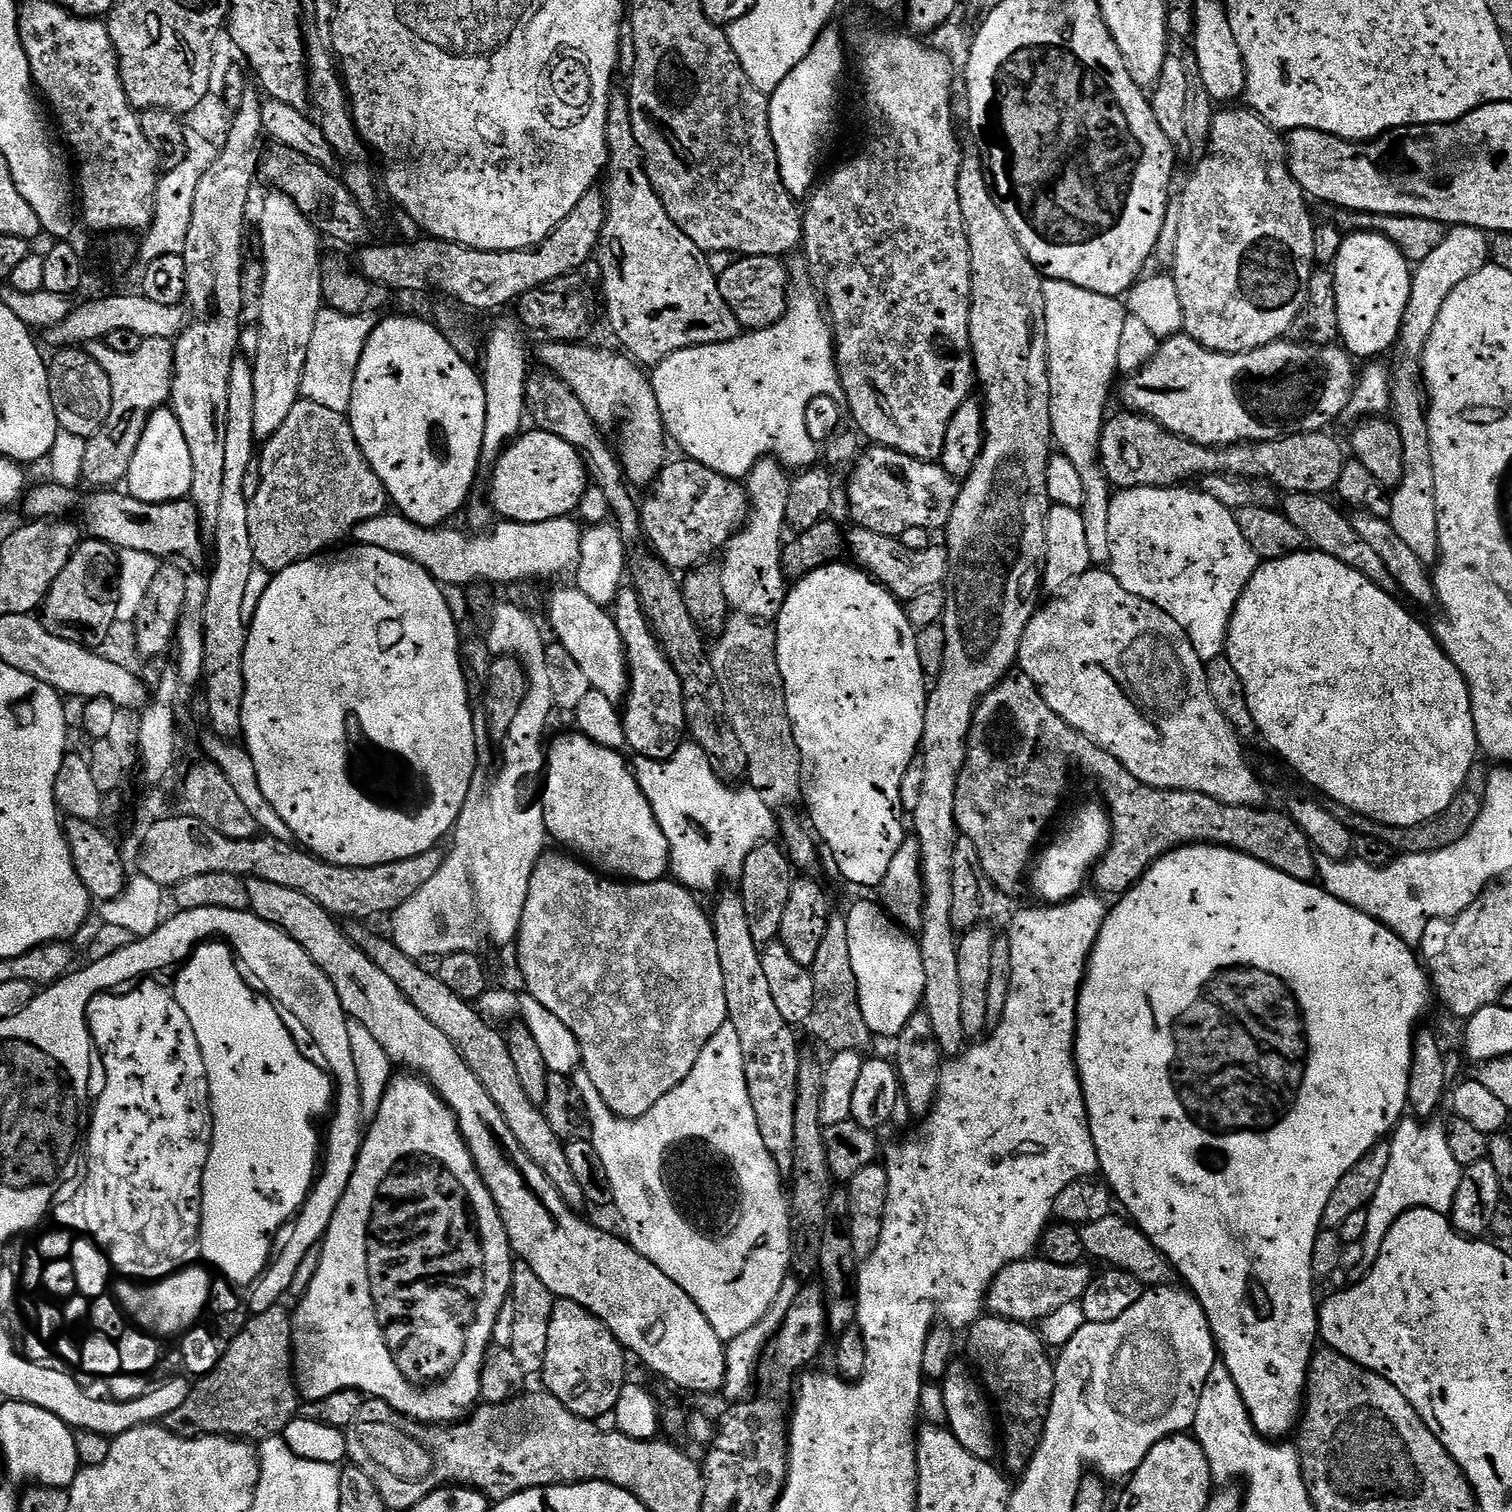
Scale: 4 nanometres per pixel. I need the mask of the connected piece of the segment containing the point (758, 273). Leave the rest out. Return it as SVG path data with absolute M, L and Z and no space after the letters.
M741 256L718 278L722 298L726 298L726 306L734 310L741 329L768 328L784 317L790 295L790 272L784 263L774 256Z

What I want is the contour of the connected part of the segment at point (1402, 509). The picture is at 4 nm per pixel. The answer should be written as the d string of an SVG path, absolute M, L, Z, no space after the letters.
M1465 224L1448 228L1446 238L1442 240L1438 250L1431 252L1423 262L1415 265L1412 273L1412 289L1410 290L1410 302L1406 302L1406 314L1402 318L1400 327L1400 361L1390 372L1390 416L1396 421L1398 434L1402 434L1402 462L1404 463L1404 477L1400 485L1391 493L1390 514L1387 516L1390 526L1394 526L1399 536L1414 550L1414 554L1425 564L1435 565L1440 555L1440 543L1438 542L1438 502L1434 490L1434 462L1430 458L1430 438L1428 437L1428 421L1426 419L1426 392L1422 387L1422 369L1420 356L1424 352L1426 342L1430 338L1430 330L1434 330L1434 322L1438 322L1438 314L1442 314L1442 306L1446 298L1450 298L1450 292L1458 282L1466 282L1478 270L1482 270L1490 263L1490 236L1482 228L1471 228Z

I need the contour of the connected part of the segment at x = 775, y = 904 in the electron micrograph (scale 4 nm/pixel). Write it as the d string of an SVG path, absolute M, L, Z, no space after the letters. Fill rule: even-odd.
M769 842L759 844L754 850L750 850L750 856L746 858L746 866L742 870L738 881L738 891L744 896L746 914L750 922L750 934L754 934L754 942L758 946L767 946L779 937L782 926L782 914L786 910L786 902L790 898L790 890L794 883L794 865L788 858L788 853L784 851L779 843Z

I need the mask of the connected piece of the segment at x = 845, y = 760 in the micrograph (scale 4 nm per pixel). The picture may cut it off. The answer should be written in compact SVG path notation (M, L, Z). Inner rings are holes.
M844 563L827 564L825 568L814 570L810 575L795 581L794 586L789 587L788 597L784 600L782 610L774 621L774 631L778 650L778 670L782 674L782 682L786 690L786 706L790 714L790 722L794 726L794 742L798 742L800 751L800 794L802 804L808 807L807 819L810 824L812 819L811 827L822 844L824 839L824 844L828 847L837 870L850 883L861 884L864 888L876 890L886 878L886 870L890 870L890 862L894 862L894 854L898 854L906 839L906 833L904 833L906 820L903 820L905 817L902 815L900 806L902 774L906 774L910 762L917 759L922 748L930 688L926 683L922 662L918 662L917 629L913 628L912 623L908 621L907 607L897 600L895 594L889 588L885 588L880 581L872 579L867 572L851 563L848 563L849 565Z

